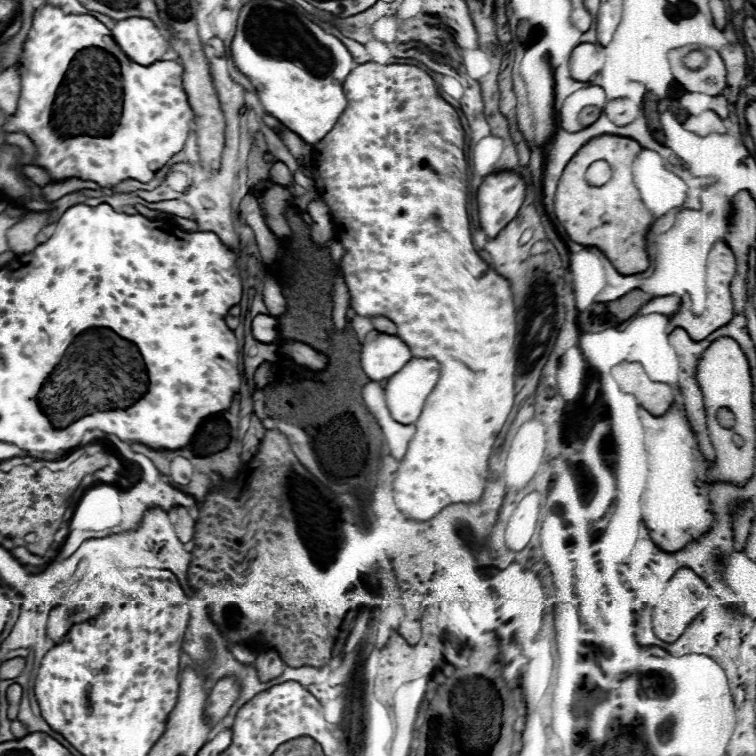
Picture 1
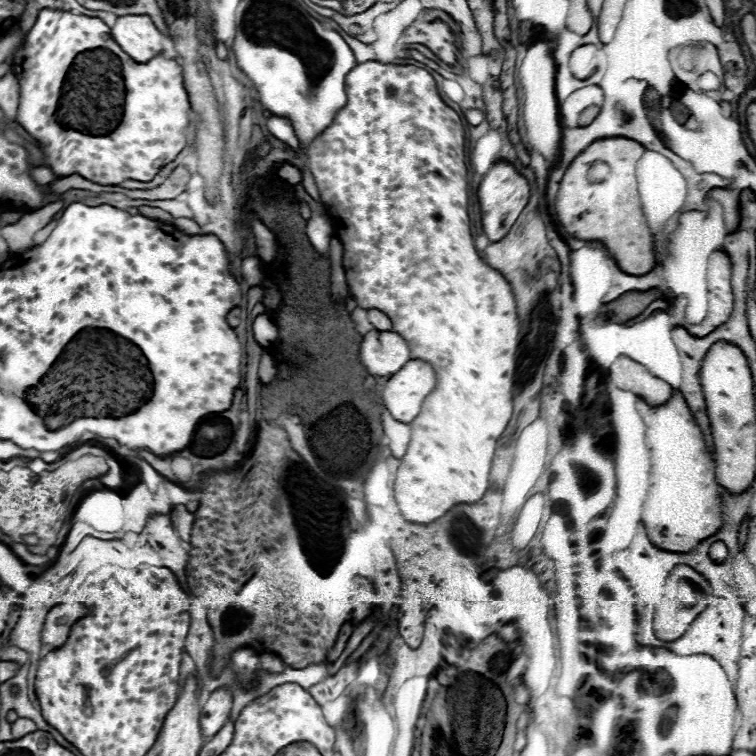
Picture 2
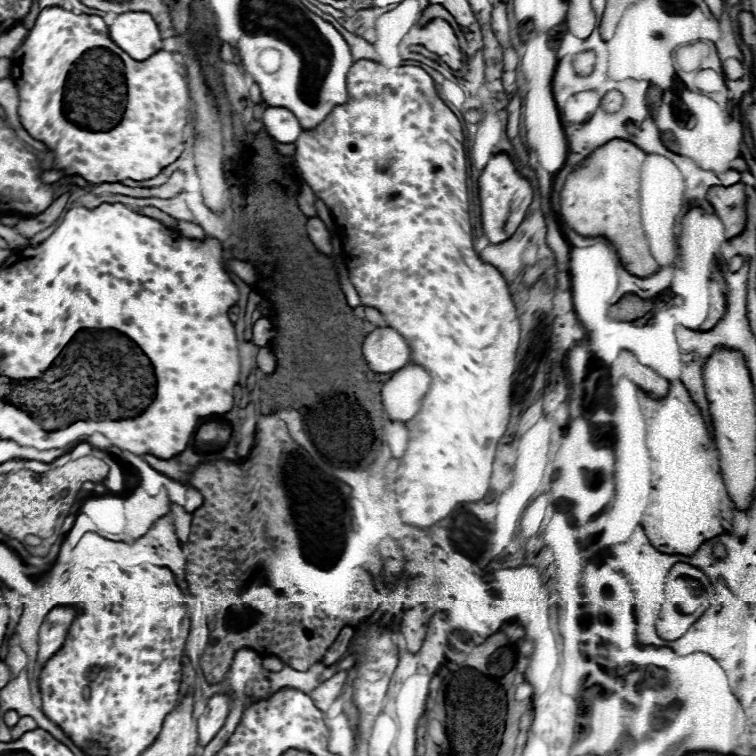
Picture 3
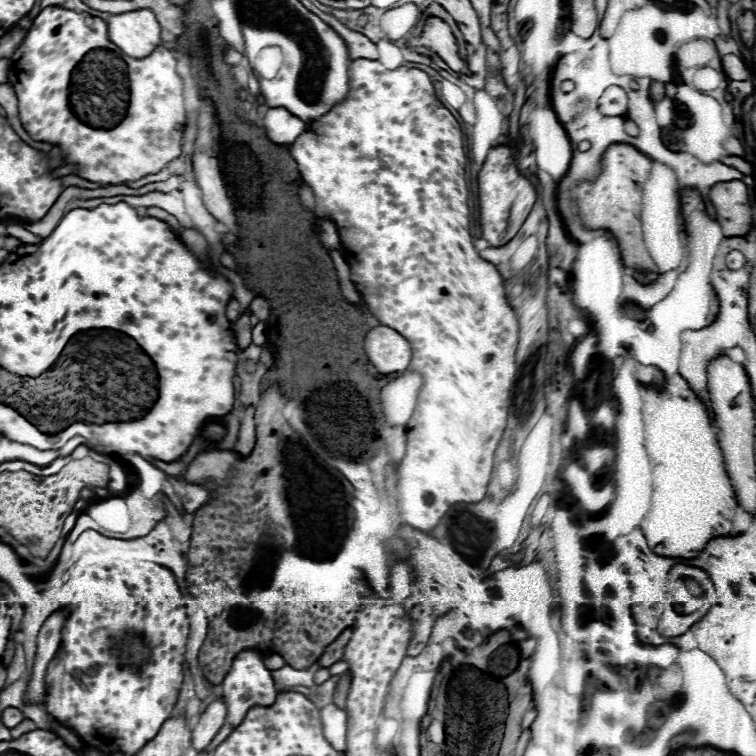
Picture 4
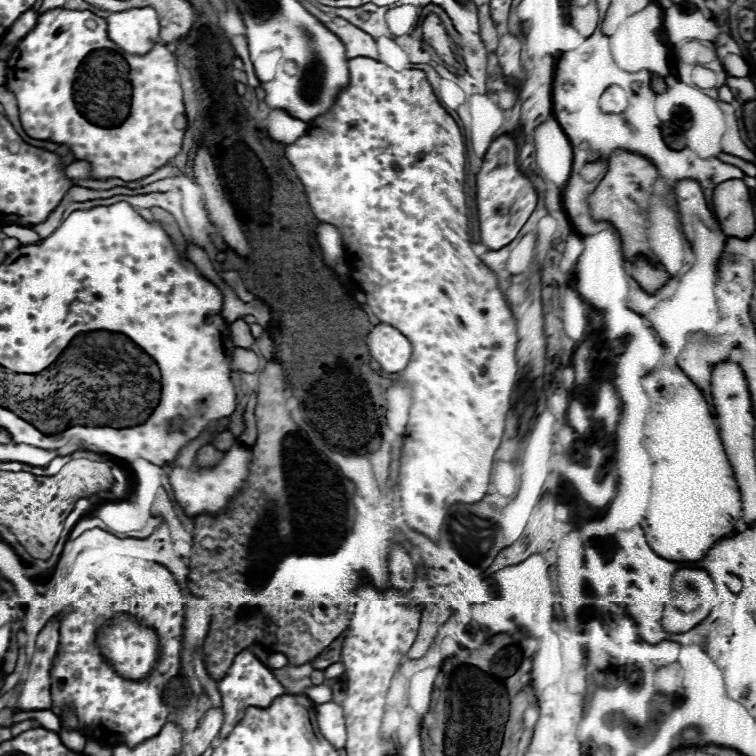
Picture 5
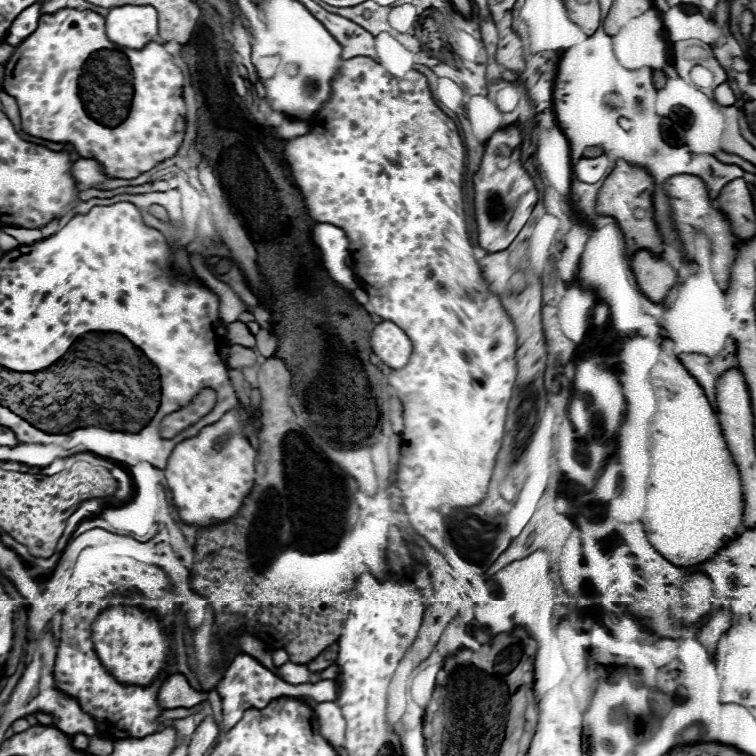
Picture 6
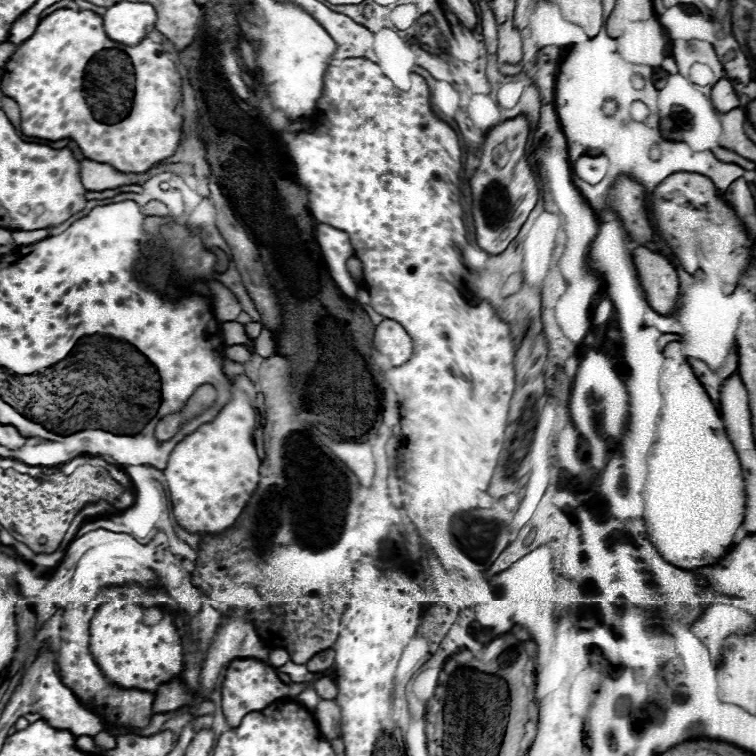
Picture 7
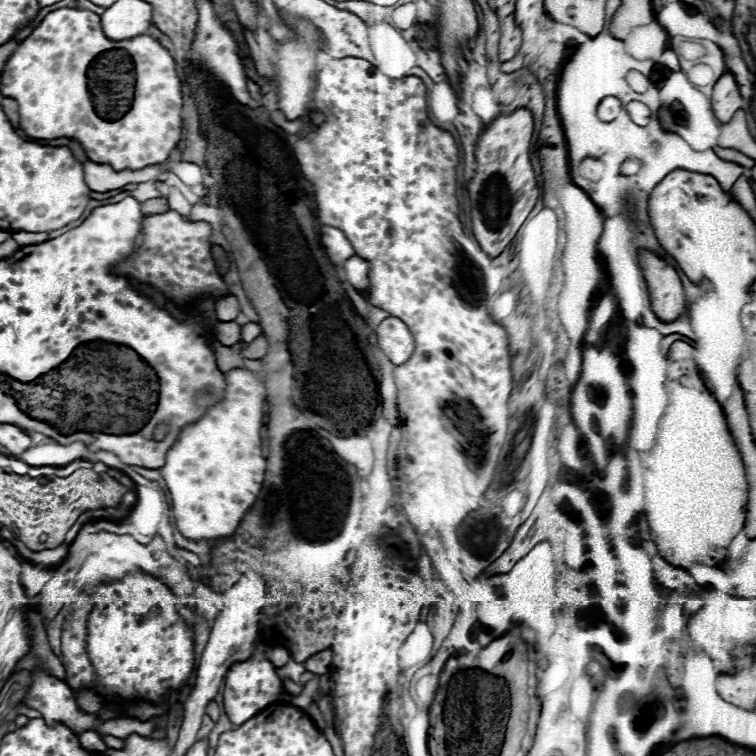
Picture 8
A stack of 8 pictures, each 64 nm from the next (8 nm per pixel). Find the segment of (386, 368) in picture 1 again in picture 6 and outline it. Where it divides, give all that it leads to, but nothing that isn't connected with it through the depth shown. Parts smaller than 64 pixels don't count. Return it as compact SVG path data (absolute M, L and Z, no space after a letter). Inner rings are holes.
M380 322L372 330L370 346L374 354L392 370L404 368L412 354L412 344L408 336L392 322Z

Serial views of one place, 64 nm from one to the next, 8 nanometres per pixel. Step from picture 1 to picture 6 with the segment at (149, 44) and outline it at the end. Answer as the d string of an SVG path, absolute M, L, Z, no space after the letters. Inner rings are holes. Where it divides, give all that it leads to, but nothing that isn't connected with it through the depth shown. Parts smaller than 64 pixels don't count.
M120 6L106 16L112 42L128 50L142 50L158 34L158 14L152 6Z

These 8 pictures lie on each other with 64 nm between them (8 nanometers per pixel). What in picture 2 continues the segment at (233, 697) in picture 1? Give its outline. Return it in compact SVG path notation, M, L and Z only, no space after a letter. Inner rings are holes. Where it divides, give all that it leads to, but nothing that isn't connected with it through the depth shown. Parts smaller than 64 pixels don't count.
M218 688L210 694L206 706L202 708L202 718L200 718L204 736L216 734L226 724L230 708L232 708L232 692L228 688Z

